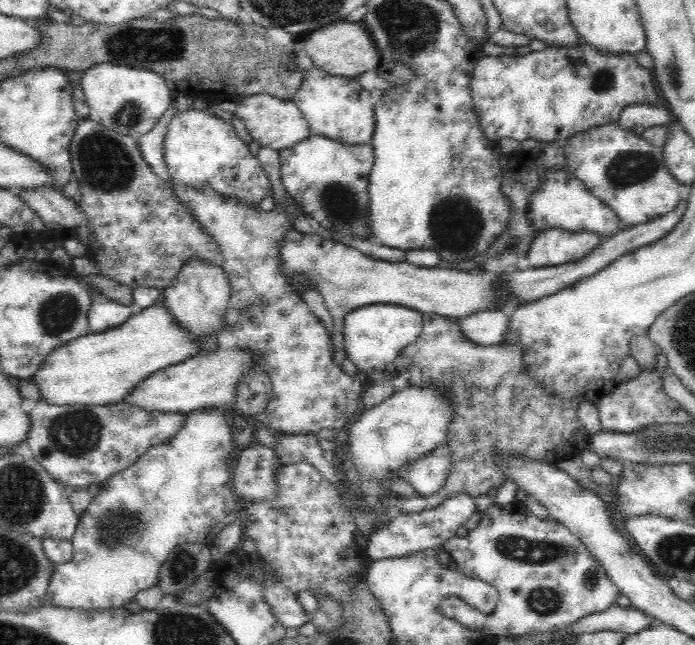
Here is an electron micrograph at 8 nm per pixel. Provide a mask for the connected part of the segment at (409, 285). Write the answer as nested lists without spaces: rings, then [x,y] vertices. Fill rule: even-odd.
[[[296,230],[286,232],[284,240],[281,243],[280,259],[285,268],[298,275],[308,277],[312,283],[316,283],[316,290],[322,295],[324,304],[332,319],[334,319],[334,328],[332,328],[331,338],[332,346],[337,351],[344,350],[343,339],[343,318],[358,307],[365,307],[372,304],[398,304],[411,308],[423,315],[432,313],[438,316],[444,316],[451,320],[459,321],[476,312],[486,312],[486,310],[498,310],[505,306],[508,308],[514,300],[514,293],[508,289],[504,291],[500,283],[500,275],[489,273],[488,271],[459,271],[458,269],[434,267],[418,267],[409,262],[386,262],[385,260],[376,260],[371,256],[366,256],[354,248],[350,248],[334,240],[323,238],[319,234],[302,234]]]

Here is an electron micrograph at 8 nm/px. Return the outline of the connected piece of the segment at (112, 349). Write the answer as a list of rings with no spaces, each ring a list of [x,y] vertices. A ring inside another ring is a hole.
[[[161,301],[134,311],[119,327],[88,333],[83,337],[56,348],[44,358],[36,374],[31,377],[38,385],[41,398],[48,404],[104,406],[120,403],[132,392],[132,388],[146,380],[152,372],[180,364],[196,355],[202,339],[188,335],[180,329],[174,315]]]

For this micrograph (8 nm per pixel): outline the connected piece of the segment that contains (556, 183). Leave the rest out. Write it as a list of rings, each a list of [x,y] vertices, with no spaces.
[[[553,170],[543,174],[542,183],[531,194],[527,219],[535,228],[561,228],[565,231],[594,233],[603,240],[617,234],[619,220],[616,213],[608,208],[568,170]]]

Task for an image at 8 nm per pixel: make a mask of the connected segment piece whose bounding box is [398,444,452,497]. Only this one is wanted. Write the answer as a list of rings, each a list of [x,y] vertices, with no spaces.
[[[442,444],[424,458],[406,464],[398,475],[402,480],[408,481],[418,495],[427,497],[445,486],[451,467],[451,450],[446,444]]]

